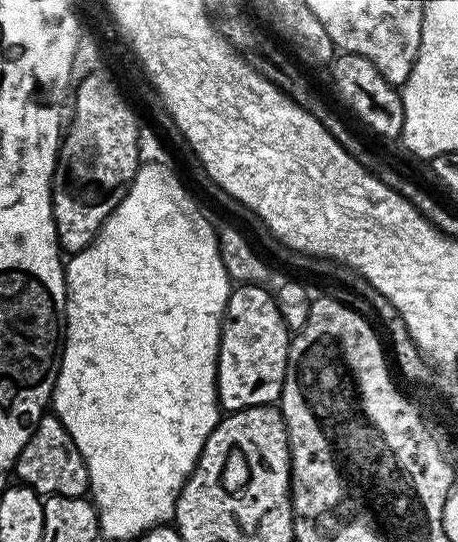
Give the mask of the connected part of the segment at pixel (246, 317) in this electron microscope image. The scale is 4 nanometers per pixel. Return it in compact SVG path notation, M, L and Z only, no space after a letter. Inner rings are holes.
M239 283L223 312L217 359L219 408L236 413L258 405L275 405L283 393L292 334L277 311L274 292L259 283Z

